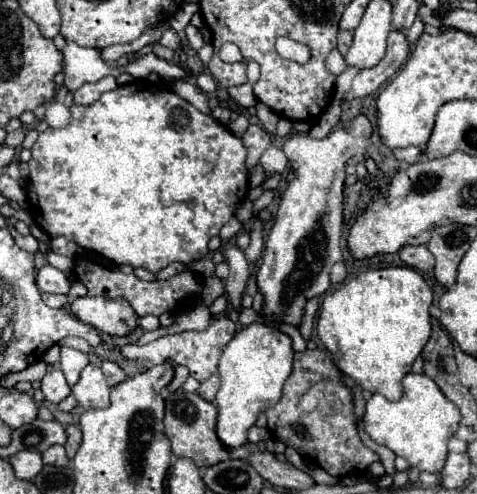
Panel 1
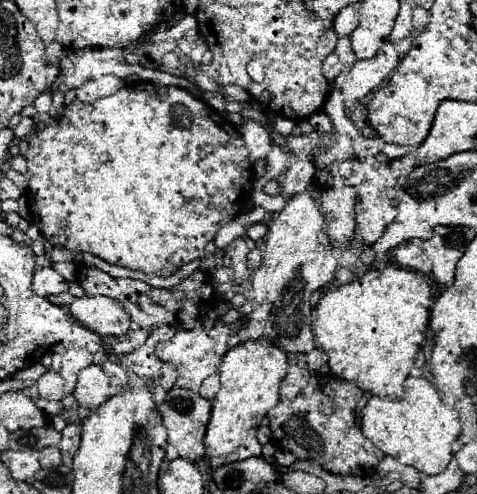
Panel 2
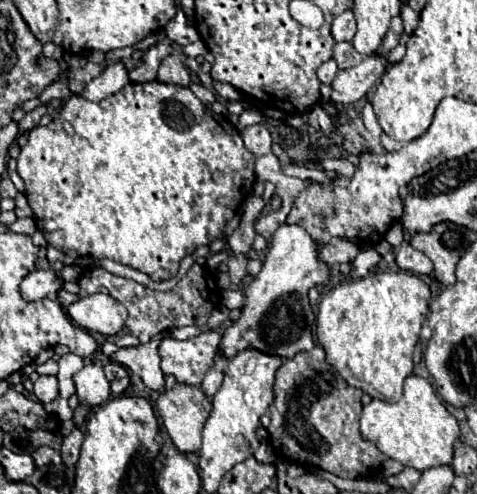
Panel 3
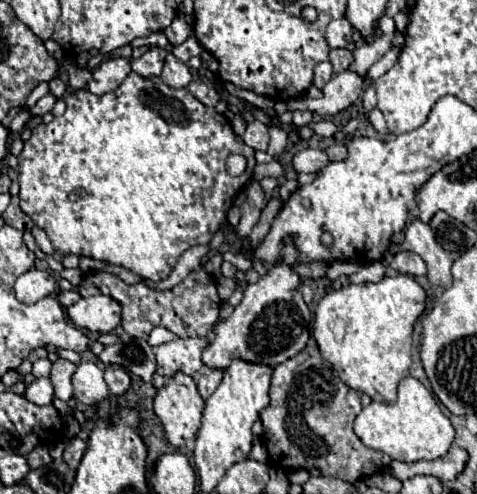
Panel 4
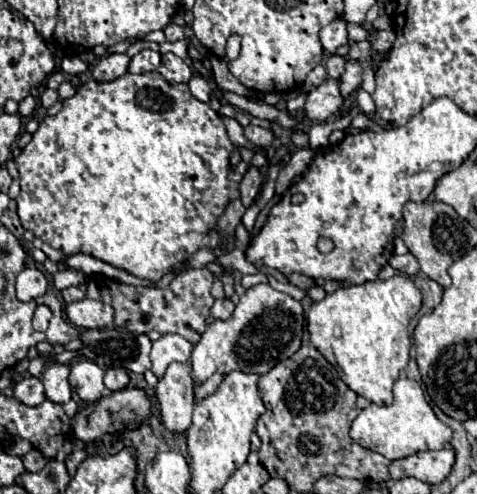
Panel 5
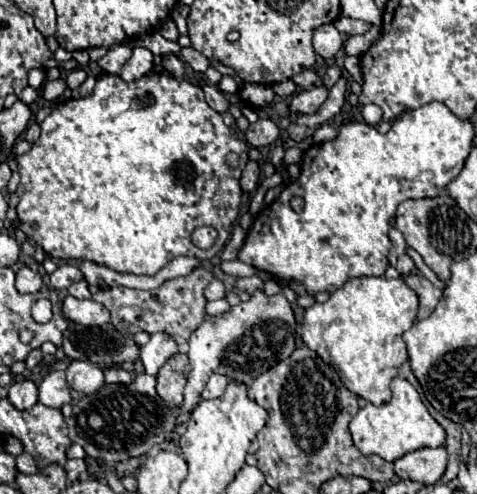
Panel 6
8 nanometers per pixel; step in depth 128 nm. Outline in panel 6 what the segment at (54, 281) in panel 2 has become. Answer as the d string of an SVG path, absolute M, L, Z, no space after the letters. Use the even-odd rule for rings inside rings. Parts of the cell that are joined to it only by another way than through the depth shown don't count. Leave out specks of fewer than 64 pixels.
M20 268L16 272L16 290L20 294L36 294L42 288L42 276L36 270L30 268Z

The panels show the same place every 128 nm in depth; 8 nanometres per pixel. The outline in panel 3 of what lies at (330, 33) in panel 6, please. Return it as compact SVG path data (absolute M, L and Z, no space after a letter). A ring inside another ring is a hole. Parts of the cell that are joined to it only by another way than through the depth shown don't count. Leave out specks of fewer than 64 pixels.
M352 10L342 12L332 22L332 36L336 42L350 42L356 34L356 18Z

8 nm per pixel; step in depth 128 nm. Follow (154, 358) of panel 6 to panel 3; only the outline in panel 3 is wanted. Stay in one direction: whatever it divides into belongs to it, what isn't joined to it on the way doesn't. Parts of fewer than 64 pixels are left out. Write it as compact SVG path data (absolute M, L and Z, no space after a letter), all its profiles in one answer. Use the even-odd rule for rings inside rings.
M216 330L202 332L190 340L164 338L158 346L162 358L162 372L172 374L178 382L200 386L204 374L214 366L214 358L220 354L222 336Z

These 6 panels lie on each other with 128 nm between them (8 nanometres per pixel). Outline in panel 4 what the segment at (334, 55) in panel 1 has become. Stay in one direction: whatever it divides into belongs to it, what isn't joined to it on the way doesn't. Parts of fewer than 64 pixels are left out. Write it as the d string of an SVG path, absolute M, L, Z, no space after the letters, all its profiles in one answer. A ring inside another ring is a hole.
M320 62L314 70L314 86L318 88L324 88L324 84L332 78L332 64L330 62Z

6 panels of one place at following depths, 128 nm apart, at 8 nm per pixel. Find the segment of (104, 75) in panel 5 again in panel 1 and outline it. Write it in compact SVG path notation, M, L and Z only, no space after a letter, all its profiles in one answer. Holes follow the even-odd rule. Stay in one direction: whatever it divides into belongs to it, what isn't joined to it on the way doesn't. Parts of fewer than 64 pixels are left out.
M104 76L104 78L98 80L98 82L88 82L88 84L84 84L84 86L78 88L76 92L72 92L72 96L74 96L74 102L76 102L76 104L90 106L90 104L94 104L104 92L114 90L114 88L116 88L116 78L114 78L114 76Z

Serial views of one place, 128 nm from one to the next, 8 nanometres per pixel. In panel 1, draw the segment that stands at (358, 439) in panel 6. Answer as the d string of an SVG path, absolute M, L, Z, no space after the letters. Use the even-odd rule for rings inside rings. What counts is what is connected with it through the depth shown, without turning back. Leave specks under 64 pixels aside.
M414 372L406 374L404 396L398 402L390 402L382 394L374 394L366 402L364 414L364 430L374 442L388 446L396 456L408 460L412 468L434 474L438 474L444 468L448 454L448 438L456 432L458 422L460 422L458 406L442 394L442 390L432 378Z

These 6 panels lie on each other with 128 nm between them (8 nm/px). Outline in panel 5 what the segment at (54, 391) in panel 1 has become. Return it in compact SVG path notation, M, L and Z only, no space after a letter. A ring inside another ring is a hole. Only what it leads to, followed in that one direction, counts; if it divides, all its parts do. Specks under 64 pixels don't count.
M24 378L14 386L14 396L26 406L40 406L46 400L44 384L40 378Z

